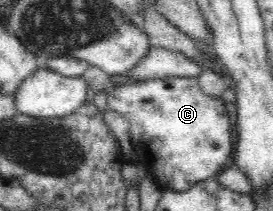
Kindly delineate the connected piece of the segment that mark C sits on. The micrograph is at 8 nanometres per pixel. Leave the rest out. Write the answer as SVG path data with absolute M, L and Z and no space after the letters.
M165 77L143 82L126 82L124 78L117 78L106 91L106 96L108 108L117 112L129 124L137 162L145 167L161 190L185 191L201 182L207 182L222 172L227 157L233 152L233 128L225 104L219 97L205 94L197 83L197 77Z

